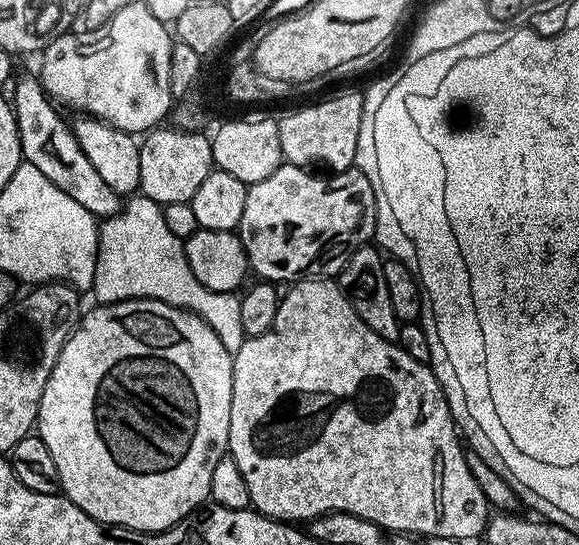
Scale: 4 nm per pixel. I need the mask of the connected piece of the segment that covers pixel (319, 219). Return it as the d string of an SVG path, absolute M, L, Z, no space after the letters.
M283 163L271 175L267 175L267 179L263 179L259 183L248 186L247 203L243 207L243 219L239 226L239 236L245 254L249 260L250 270L258 278L264 279L270 283L282 283L281 281L296 282L298 279L333 279L340 273L341 268L347 263L347 259L361 245L370 244L374 240L377 231L377 200L375 199L375 191L373 184L367 179L367 175L363 175L360 169L354 167L351 169L342 169L334 172L333 177L316 177L313 171L300 165L290 165Z

